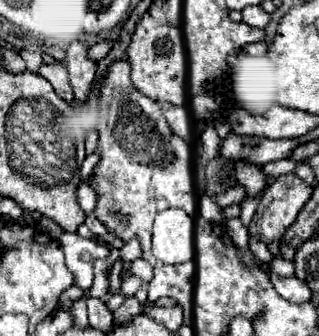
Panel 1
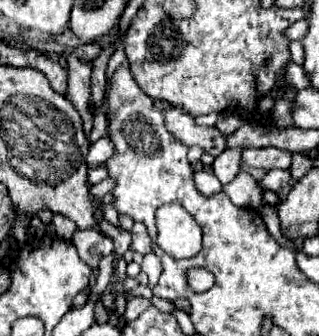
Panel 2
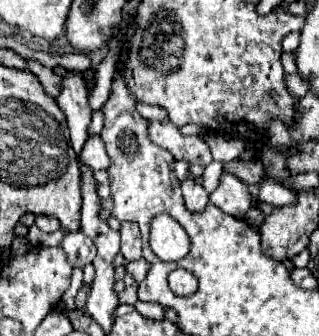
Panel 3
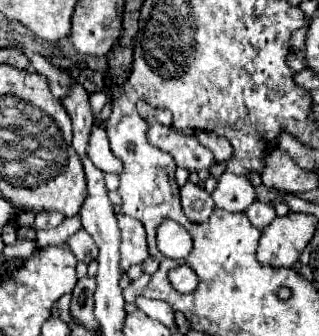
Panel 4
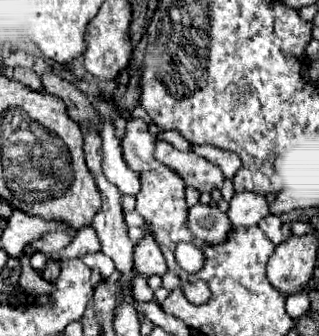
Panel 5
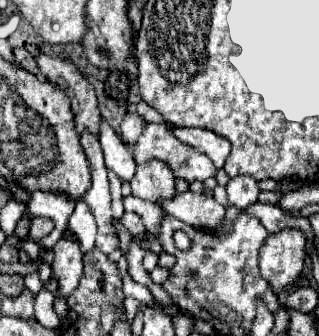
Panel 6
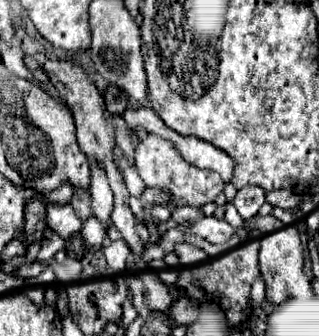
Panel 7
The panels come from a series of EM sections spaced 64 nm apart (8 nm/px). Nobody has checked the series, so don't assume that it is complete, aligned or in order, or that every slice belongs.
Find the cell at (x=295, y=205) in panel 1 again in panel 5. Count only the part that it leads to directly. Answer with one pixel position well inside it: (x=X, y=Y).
(x=293, y=262)

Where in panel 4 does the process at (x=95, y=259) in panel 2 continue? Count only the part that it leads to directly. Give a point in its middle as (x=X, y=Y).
(x=83, y=247)

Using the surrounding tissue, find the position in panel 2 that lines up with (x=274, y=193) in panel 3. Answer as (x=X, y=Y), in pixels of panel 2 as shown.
(x=288, y=180)

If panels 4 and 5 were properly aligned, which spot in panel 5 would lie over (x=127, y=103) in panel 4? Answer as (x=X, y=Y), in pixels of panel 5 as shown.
(x=135, y=120)

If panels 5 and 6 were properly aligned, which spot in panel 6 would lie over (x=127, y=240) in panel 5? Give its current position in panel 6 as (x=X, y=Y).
(x=117, y=223)

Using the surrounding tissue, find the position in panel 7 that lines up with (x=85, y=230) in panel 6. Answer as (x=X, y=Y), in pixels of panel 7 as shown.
(x=88, y=244)

